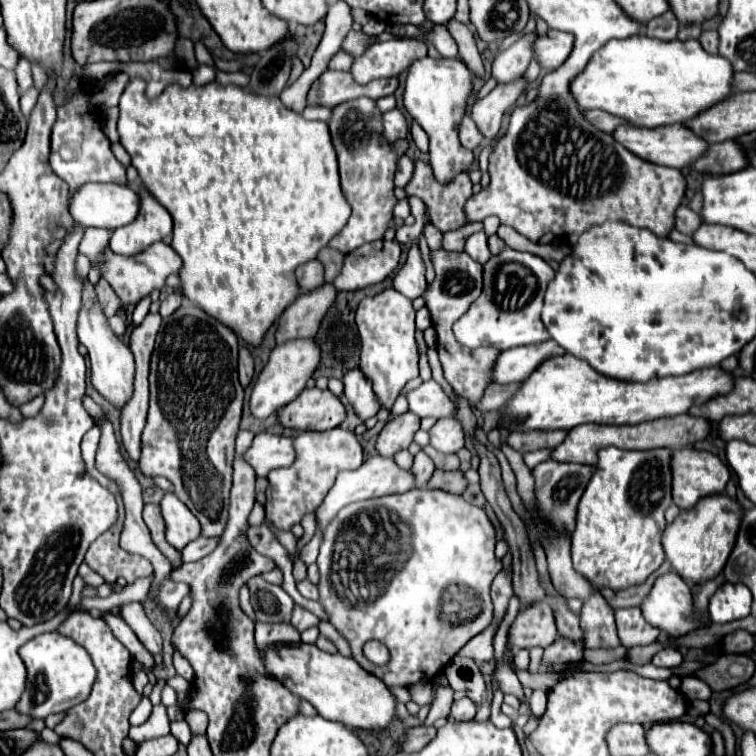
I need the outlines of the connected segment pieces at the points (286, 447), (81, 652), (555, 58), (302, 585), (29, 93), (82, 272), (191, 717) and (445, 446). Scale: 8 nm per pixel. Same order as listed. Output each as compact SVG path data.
M257 434L253 446L245 452L245 460L253 466L257 476L267 476L275 468L291 466L293 458L293 442L285 436L275 434Z
M57 632L39 634L19 648L19 656L27 666L27 688L17 704L19 712L33 718L47 718L49 714L67 712L89 696L95 682L95 666L89 652L71 638Z
M549 30L545 38L537 38L533 50L539 56L543 68L555 70L569 58L573 50L573 34L561 30Z
M309 580L297 582L297 590L299 590L305 598L309 598L309 600L317 600L317 598L319 598L319 590L317 590L317 586L313 586Z
M29 88L29 90L25 90L25 92L21 94L21 110L23 110L25 116L31 114L33 106L35 106L35 102L37 102L37 96L39 96L39 90L37 90L37 88Z
M79 253L76 260L76 274L82 282L87 278L90 268L90 260L83 254Z
M187 710L185 720L187 720L187 724L189 724L193 734L205 734L205 730L207 730L207 714L205 712Z
M441 418L435 422L435 426L429 430L431 446L439 452L453 454L459 452L465 446L465 432L459 420L455 418Z

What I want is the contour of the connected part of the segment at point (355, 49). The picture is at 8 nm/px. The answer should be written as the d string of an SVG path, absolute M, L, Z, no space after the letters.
M351 30L343 42L343 50L347 50L353 56L361 56L369 46L373 44L373 36L365 34L363 30Z

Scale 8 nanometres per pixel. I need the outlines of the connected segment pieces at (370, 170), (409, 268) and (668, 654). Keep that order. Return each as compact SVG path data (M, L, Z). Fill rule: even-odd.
M357 98L353 102L343 102L331 110L331 118L327 122L331 132L331 142L339 160L341 188L353 208L353 214L347 226L331 238L329 246L339 252L353 252L355 248L381 240L389 220L393 218L393 206L397 198L393 194L393 174L397 168L397 158L401 158L409 150L407 140L397 140L395 144L383 142L383 126L381 126L381 110L371 98Z
M411 246L407 262L393 278L393 286L411 300L423 296L423 292L425 292L425 262L421 258L419 246Z
M663 648L663 650L659 650L655 656L653 656L653 664L655 666L665 666L665 668L677 668L677 666L681 666L681 662L683 662L683 656L681 656L681 652L677 650L677 648Z

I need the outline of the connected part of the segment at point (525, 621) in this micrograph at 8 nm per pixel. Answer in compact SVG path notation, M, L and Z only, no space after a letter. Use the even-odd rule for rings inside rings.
M543 600L523 608L513 620L507 638L511 644L515 642L517 648L547 648L549 644L553 644L557 638L557 628L551 606Z

